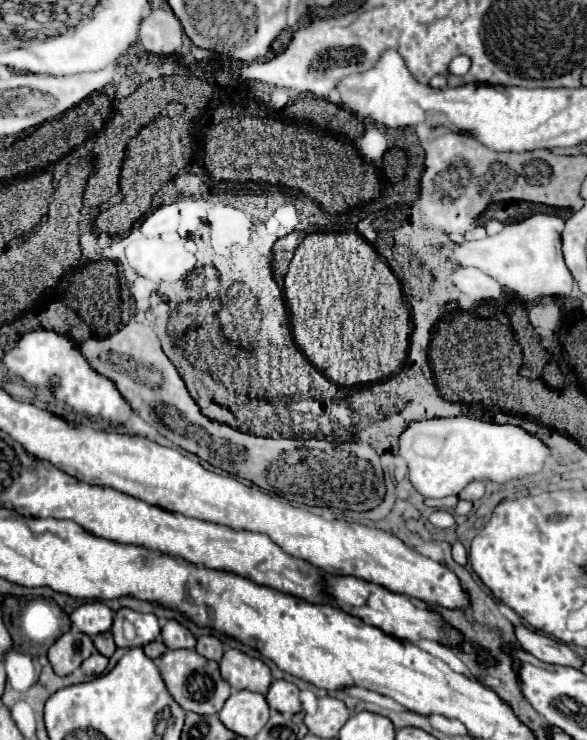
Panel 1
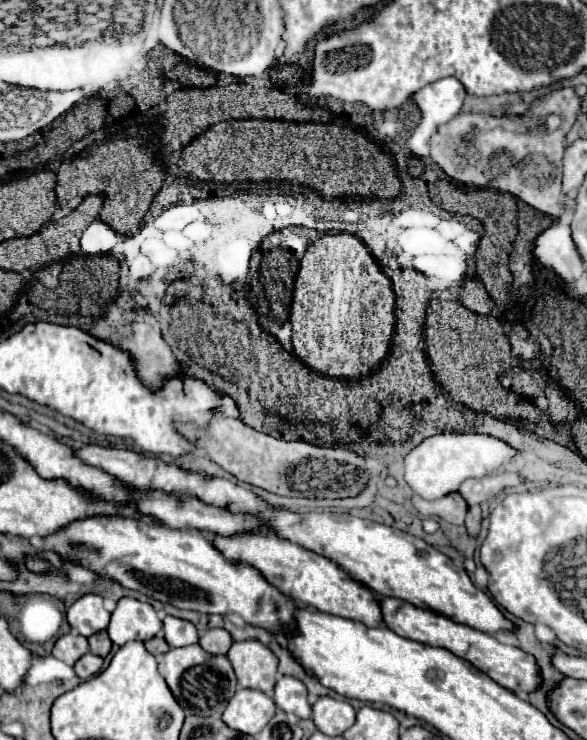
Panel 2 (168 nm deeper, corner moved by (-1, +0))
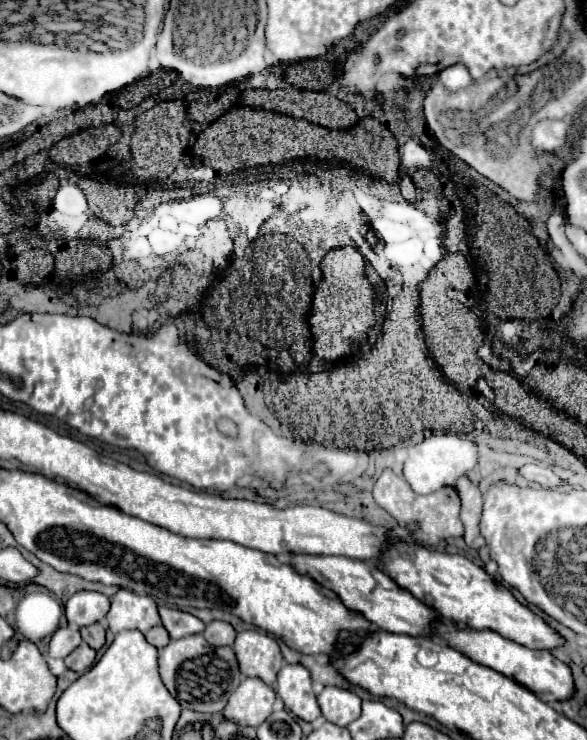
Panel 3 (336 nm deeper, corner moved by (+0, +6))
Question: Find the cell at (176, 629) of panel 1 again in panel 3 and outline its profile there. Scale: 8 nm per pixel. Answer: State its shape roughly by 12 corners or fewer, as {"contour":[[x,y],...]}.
{"contour":[[160,607],[170,639],[202,633],[204,623],[180,609]]}

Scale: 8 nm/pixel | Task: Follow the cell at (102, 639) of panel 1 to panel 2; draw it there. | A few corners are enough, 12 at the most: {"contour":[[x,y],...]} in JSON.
{"contour":[[107,631],[91,635],[89,649],[99,657],[111,651]]}

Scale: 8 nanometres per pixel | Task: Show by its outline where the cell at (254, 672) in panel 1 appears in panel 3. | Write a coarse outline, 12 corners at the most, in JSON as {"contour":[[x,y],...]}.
{"contour":[[258,628],[232,649],[244,677],[272,685],[284,665],[276,638]]}

